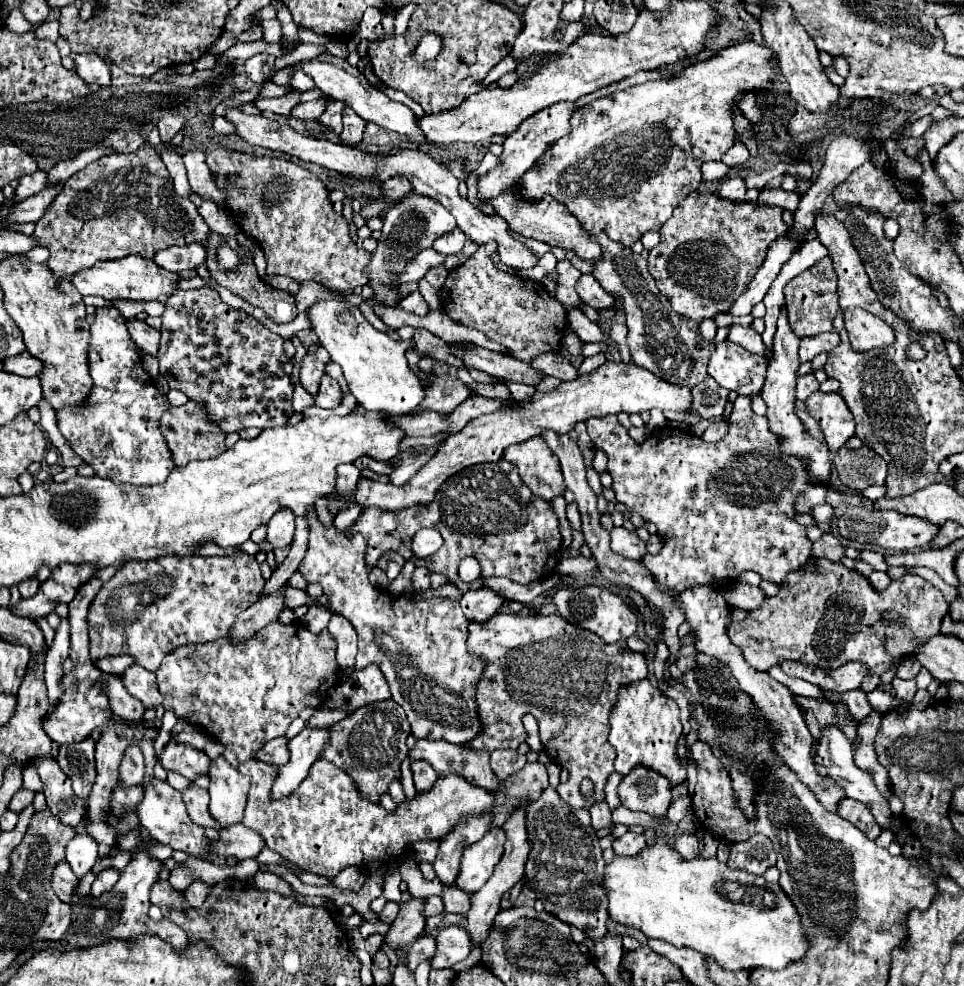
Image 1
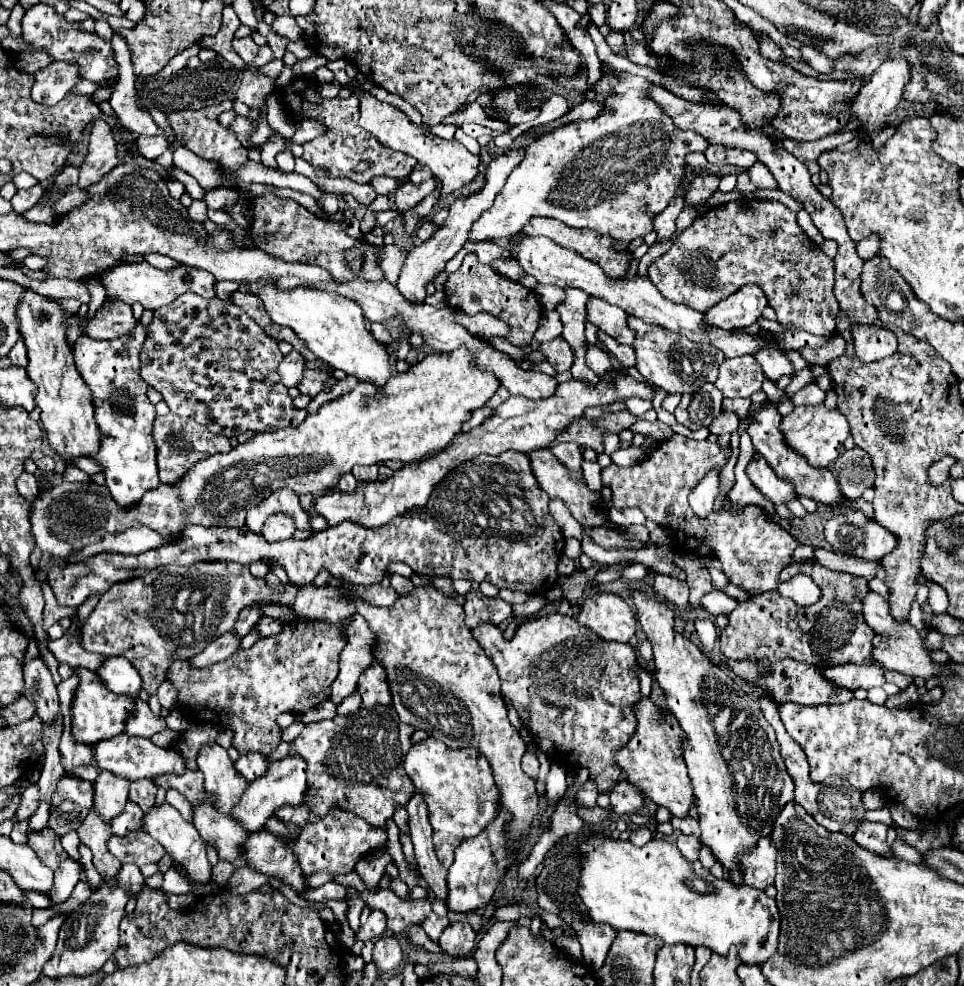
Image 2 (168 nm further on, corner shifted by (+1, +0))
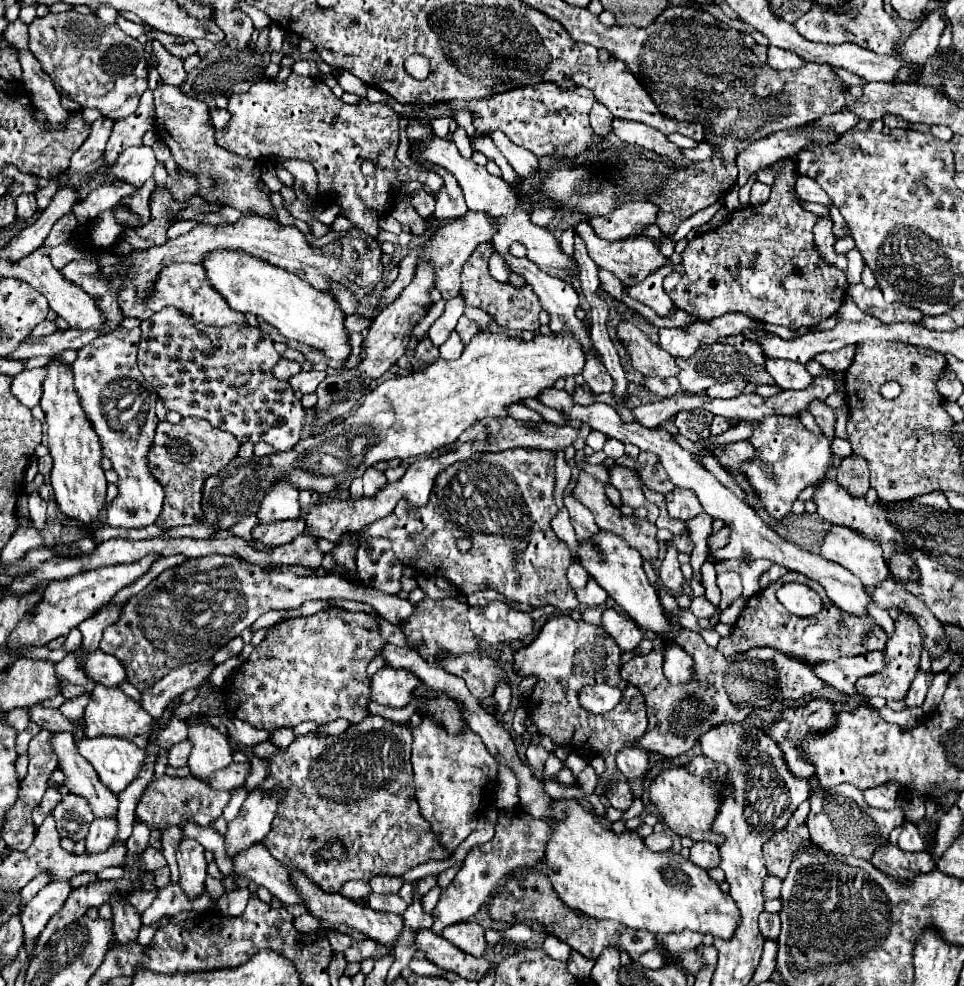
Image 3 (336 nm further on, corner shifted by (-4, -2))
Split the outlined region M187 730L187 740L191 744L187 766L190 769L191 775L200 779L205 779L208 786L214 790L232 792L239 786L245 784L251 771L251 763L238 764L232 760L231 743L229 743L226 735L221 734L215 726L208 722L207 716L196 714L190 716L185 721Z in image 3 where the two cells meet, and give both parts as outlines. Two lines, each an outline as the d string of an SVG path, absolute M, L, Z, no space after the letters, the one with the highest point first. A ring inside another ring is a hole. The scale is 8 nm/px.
M196 714L188 717L185 723L187 740L191 744L187 766L192 776L205 779L232 763L231 743L208 722L207 716Z
M232 761L227 768L213 772L211 776L205 778L205 781L214 790L231 793L232 790L236 790L236 788L245 784L250 775L250 765L249 761L245 762L245 764Z

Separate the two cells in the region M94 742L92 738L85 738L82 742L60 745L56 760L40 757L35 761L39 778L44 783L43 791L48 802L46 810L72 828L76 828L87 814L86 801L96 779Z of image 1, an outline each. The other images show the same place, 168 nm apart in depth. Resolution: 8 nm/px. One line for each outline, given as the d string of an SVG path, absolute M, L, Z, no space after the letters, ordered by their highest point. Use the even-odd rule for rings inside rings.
M85 738L82 742L60 745L57 762L66 774L74 791L81 801L88 801L88 795L96 779L95 741Z
M40 757L39 760L35 761L37 766L37 773L40 775L41 782L44 783L44 794L47 803L47 811L53 814L56 818L59 818L60 822L76 828L80 824L81 820L84 819L87 814L87 803L81 801L74 795L74 791L71 785L71 781L67 778L66 774L60 769L60 765L57 760Z

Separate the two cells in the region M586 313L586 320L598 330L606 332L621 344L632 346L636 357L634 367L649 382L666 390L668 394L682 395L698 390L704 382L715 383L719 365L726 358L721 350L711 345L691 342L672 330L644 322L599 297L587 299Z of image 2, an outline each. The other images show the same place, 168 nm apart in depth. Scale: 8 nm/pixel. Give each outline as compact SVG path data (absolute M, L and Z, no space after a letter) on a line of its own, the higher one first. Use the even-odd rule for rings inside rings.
M590 297L586 303L586 320L594 324L598 330L606 332L617 342L632 346L635 333L627 324L628 314L619 306L608 304L599 297Z
M628 315L627 324L635 333L632 343L636 357L634 367L649 382L672 395L698 390L704 382L715 383L719 365L726 358L721 350L708 344L691 342L672 330L644 322L632 315Z

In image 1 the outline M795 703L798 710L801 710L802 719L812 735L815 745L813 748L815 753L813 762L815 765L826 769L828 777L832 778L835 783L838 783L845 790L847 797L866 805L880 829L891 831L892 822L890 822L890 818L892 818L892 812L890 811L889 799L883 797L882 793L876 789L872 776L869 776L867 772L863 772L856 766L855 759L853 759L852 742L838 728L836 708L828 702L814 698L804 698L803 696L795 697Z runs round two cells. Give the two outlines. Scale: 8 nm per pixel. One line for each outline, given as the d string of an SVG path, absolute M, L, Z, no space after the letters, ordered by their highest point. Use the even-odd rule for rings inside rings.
M803 696L795 697L795 703L798 710L801 710L802 719L812 735L814 745L821 738L825 727L829 725L838 727L837 711L832 704Z
M829 725L829 727L825 727L813 751L815 753L815 757L813 757L815 765L826 769L828 777L832 778L835 783L838 783L845 790L847 797L866 805L880 829L891 831L892 822L890 822L890 818L892 818L892 812L890 811L889 799L883 797L882 793L876 789L872 776L869 776L867 772L863 772L856 766L855 759L853 759L852 742L848 740L844 732L841 732L836 726Z

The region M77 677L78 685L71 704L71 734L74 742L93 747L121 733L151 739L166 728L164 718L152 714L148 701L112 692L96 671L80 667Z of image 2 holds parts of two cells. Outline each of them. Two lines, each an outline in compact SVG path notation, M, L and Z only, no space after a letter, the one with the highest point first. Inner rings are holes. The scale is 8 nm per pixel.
M80 667L77 677L78 685L71 704L71 734L74 742L93 747L102 740L124 733L124 723L132 713L134 699L112 692L96 671Z
M136 698L132 713L124 723L124 733L131 737L145 737L151 739L154 734L166 728L165 720L152 714L148 701Z

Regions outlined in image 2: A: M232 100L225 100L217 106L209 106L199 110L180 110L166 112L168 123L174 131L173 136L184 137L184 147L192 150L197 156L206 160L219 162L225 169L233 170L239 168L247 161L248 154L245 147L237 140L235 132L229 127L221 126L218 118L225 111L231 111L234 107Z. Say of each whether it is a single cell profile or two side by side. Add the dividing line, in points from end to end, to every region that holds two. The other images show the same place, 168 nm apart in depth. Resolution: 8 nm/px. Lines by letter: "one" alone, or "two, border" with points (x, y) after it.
A: one

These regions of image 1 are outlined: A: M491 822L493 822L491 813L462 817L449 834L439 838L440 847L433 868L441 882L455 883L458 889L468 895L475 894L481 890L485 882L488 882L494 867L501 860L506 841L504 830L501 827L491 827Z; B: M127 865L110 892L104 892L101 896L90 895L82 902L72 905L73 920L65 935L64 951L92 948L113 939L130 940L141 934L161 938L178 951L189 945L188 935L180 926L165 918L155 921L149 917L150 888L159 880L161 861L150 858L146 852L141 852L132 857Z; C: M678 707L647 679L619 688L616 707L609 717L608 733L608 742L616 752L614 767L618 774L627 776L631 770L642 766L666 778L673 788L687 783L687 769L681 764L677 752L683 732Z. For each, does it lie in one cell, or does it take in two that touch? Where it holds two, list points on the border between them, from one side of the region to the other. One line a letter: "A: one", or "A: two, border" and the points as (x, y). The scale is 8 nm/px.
A: two, border (491, 827), (481, 838), (463, 849), (455, 882)
B: one
C: one

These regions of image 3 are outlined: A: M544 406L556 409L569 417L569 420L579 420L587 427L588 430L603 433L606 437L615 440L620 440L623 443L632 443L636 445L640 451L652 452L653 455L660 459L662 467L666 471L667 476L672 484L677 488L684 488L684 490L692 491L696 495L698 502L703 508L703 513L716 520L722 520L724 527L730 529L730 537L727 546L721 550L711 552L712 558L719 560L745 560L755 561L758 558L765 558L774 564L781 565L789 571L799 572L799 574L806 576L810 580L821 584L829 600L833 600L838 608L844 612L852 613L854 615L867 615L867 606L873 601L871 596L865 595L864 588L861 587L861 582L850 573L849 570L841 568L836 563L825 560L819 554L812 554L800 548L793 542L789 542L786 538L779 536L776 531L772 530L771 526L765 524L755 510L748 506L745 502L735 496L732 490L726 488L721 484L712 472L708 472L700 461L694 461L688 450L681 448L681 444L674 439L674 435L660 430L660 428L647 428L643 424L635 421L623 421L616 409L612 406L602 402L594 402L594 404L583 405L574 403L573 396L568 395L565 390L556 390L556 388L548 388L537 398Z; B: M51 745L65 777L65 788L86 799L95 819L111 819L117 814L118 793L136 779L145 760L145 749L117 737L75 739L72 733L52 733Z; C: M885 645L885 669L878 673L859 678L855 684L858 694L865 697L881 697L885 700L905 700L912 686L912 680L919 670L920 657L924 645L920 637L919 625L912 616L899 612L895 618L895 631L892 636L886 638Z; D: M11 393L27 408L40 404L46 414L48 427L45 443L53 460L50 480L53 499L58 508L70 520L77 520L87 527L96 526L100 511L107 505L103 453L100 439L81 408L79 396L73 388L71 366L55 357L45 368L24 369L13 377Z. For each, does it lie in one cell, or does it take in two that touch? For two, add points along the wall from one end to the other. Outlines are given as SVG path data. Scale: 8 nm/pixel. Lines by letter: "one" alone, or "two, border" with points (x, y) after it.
A: one
B: two, border (75, 739), (73, 742), (76, 750), (90, 764), (96, 777), (116, 795)
C: one
D: two, border (47, 367), (47, 374), (43, 379), (39, 403)

